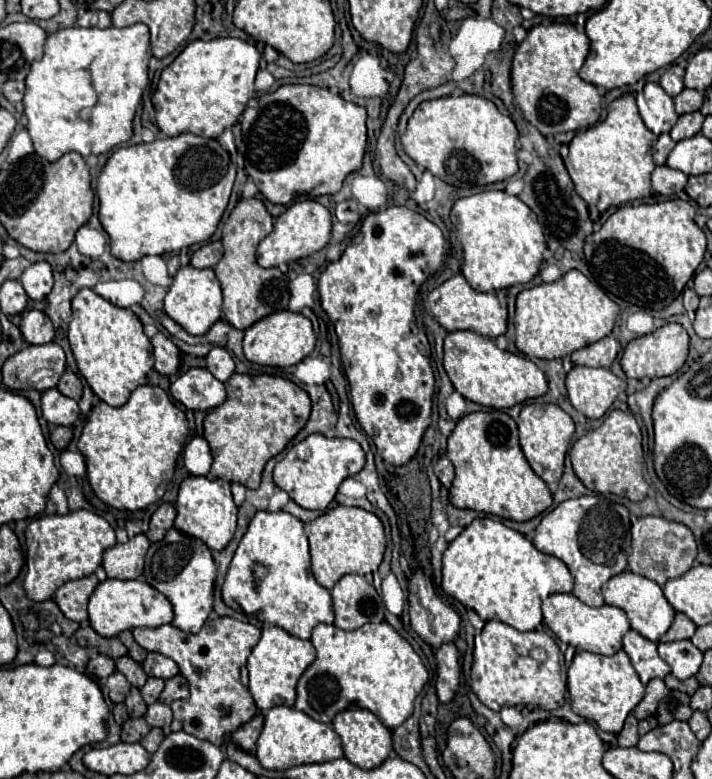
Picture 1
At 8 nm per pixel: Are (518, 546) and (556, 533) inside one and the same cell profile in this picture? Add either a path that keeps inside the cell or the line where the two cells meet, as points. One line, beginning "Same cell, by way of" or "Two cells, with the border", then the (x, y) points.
Two cells, with the border (533, 542), (540, 552), (556, 556), (556, 558), (559, 558), (566, 564), (575, 580), (572, 593)

